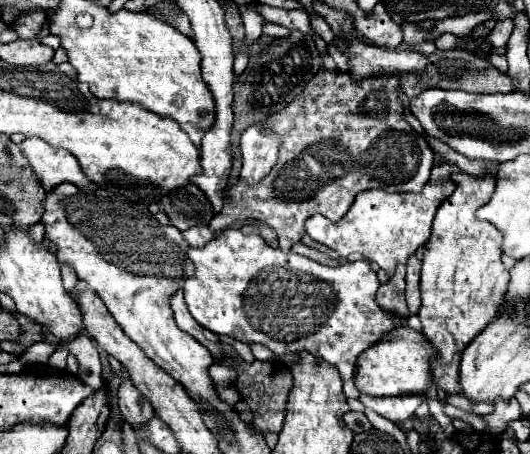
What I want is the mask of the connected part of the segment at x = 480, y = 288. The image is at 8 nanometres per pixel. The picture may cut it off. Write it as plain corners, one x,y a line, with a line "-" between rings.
463,171
451,173
455,181
455,191
445,199
435,215
431,239
423,255
421,269
421,309
419,319
423,323
423,335
439,349
439,359
433,361
435,383
445,393
457,393
457,369
461,359
461,349
477,337
487,323
497,315
497,305
501,305
507,285
509,271
501,261
501,231
489,223
479,221
475,211
489,201
495,191
495,173
487,171
483,175
467,175

